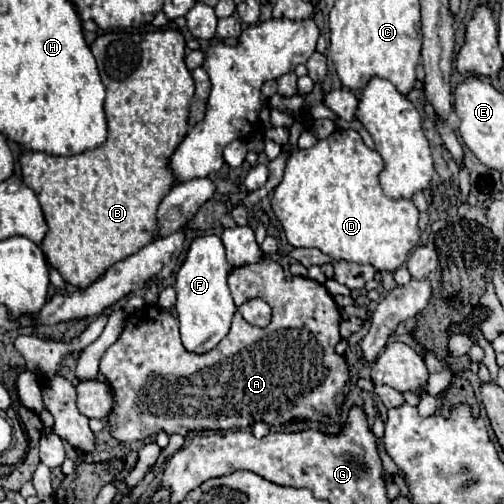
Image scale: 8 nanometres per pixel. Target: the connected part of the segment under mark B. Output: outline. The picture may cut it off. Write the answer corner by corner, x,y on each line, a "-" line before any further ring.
158,30
158,32
146,32
146,34
130,34
130,32
108,32
102,34
94,40
94,44
90,46
96,62
98,62
98,70
100,70
100,78
104,84
112,84
106,86
106,102
104,102
104,110
106,110
106,118
108,118
108,138
102,146
98,146
92,152
82,152
78,156
50,156
50,154
40,154
40,152
24,152
24,156
20,158
22,164
22,172
24,172
24,184
28,188
34,190
34,194
40,198
40,206
48,224
48,232
40,244
48,266
56,268
60,272
60,276
76,286
76,288
88,288
94,280
98,280
116,260
124,260
128,256
132,256
134,252
138,252
138,248
144,248
146,244
150,244
150,240
154,240
158,236
158,218
156,218
156,210
158,204
162,202
162,198
170,192
172,186
176,186
176,176
170,170
170,156
174,154
174,150
178,148
178,144
184,140
186,130
188,130
188,112
190,112
190,104
192,104
192,96
194,96
194,80
190,70
186,68
184,62
184,54
186,54
186,42
182,38
180,32
176,30

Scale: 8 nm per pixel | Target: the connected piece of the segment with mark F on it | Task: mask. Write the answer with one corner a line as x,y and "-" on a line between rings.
200,236
194,238
186,256
186,262
176,274
176,316
180,322
182,344
192,354
210,352
220,344
220,340
230,332
232,316
236,312
234,300
230,296
226,276
232,266
224,256
224,246
218,236

